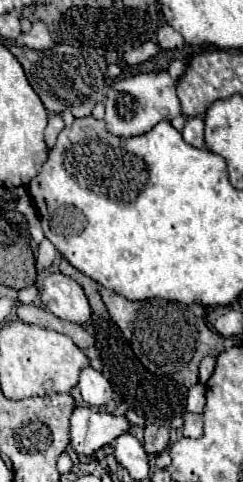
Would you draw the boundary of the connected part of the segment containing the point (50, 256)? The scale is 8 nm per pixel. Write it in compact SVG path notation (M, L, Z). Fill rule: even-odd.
M45 238L41 244L39 244L39 252L37 252L37 270L41 272L43 268L49 268L57 258L57 250L55 246Z

